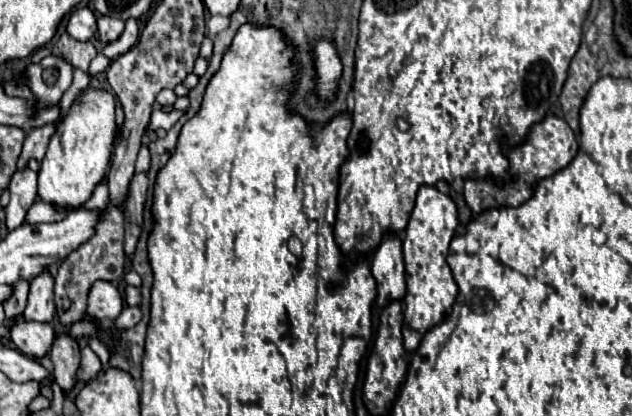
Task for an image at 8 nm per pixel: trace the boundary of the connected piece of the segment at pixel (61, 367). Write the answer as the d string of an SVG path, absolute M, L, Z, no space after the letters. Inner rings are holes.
M57 335L53 341L53 347L49 351L49 357L53 361L53 375L55 381L61 385L63 391L71 391L75 385L75 371L79 367L81 355L79 345L71 335Z

